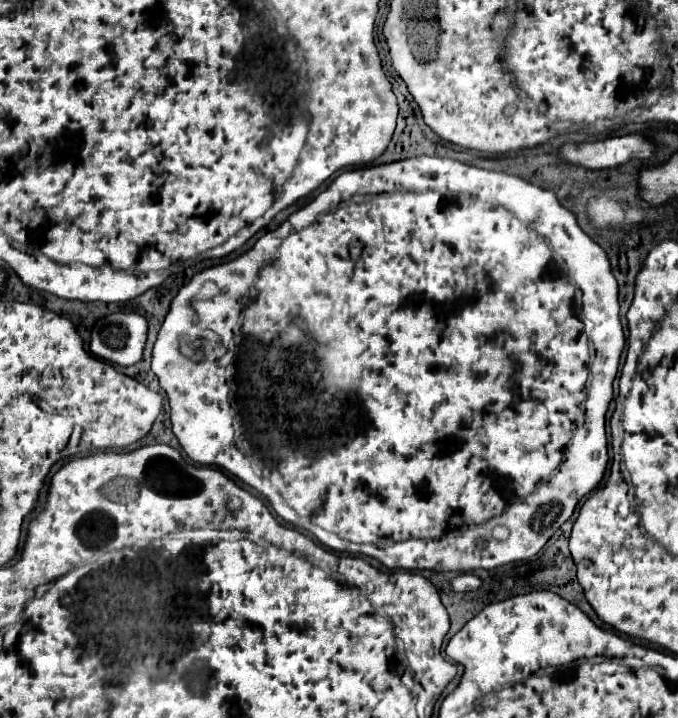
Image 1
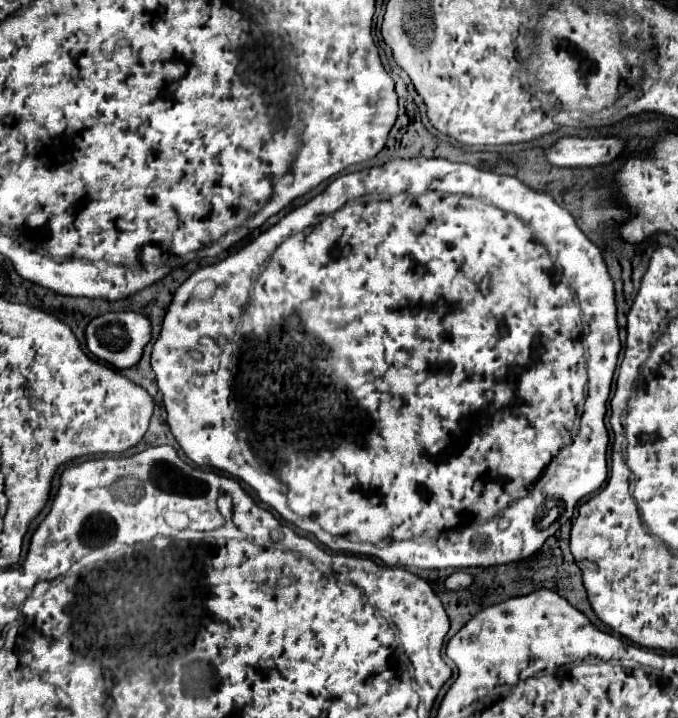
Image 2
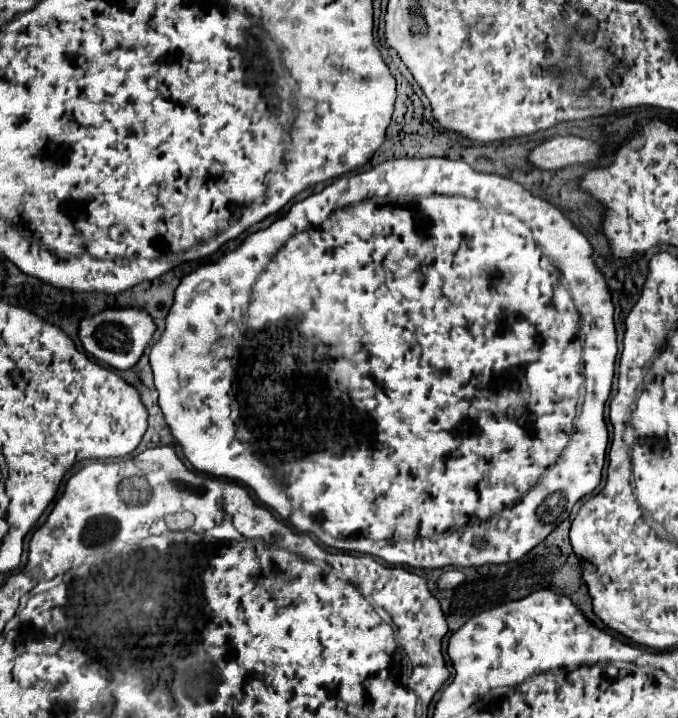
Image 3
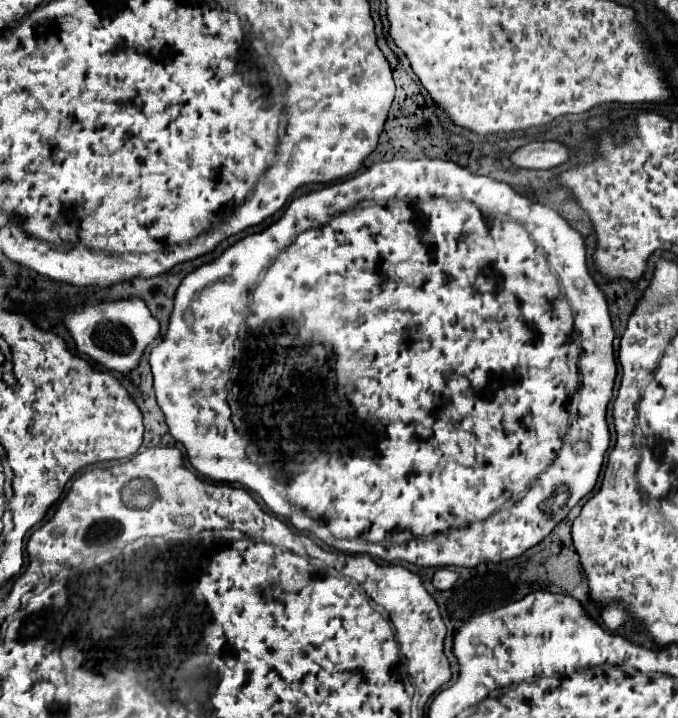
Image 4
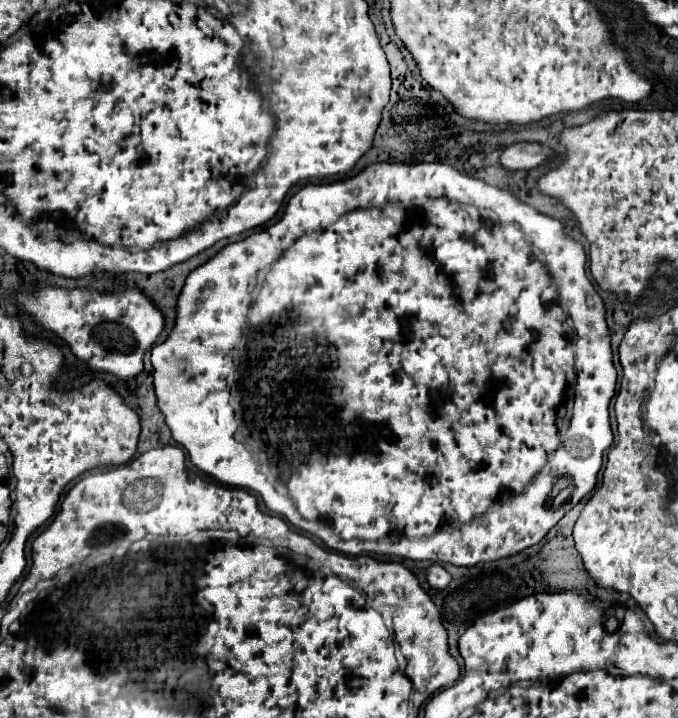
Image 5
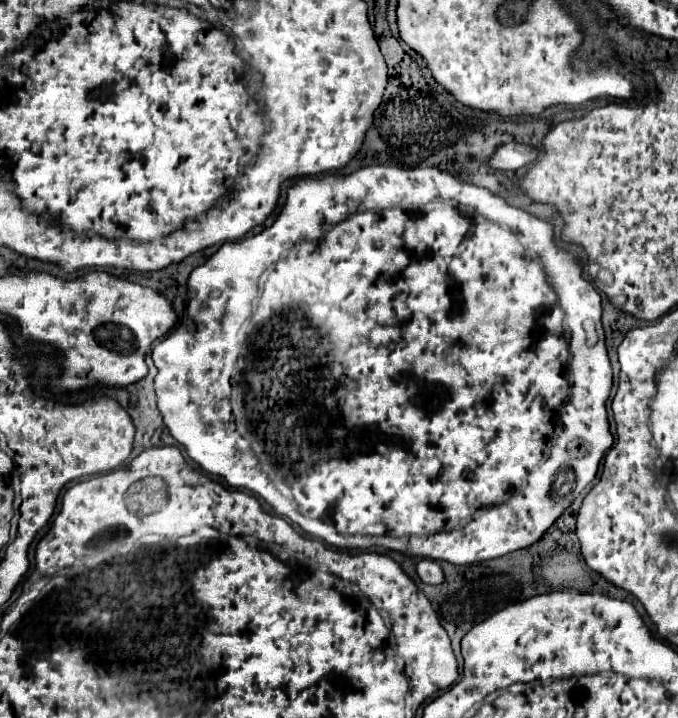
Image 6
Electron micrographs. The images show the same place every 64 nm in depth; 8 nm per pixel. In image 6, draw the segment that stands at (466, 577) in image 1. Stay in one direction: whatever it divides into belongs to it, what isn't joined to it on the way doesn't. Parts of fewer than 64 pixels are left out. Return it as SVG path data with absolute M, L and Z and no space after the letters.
M424 558L424 560L418 562L416 572L418 572L420 580L426 582L426 584L440 584L444 580L444 574L442 574L440 564L434 562L434 560L428 560L428 558Z

